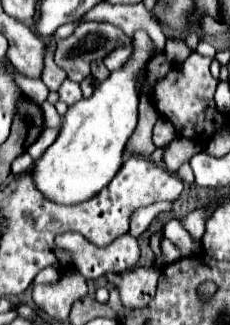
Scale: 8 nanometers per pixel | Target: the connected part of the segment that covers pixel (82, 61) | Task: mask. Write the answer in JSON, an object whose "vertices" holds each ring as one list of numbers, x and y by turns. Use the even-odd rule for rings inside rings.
{"vertices":[[94,21,82,23,68,39,58,41,58,47,54,53,54,63,58,67,62,67,72,81,80,83,82,79,86,79,90,75,90,65,94,61,104,59,104,55,108,55,116,45,128,45,128,43,130,43,130,39,118,27,114,27,110,23,94,23]]}

